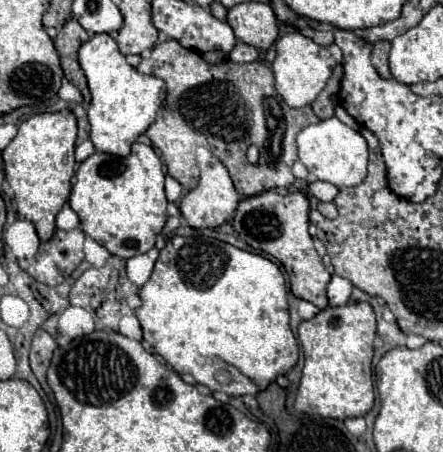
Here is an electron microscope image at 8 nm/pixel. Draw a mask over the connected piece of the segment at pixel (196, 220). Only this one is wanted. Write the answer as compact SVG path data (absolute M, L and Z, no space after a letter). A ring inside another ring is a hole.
M206 147L198 149L196 161L200 167L200 183L180 199L180 211L192 229L206 229L206 227L216 229L234 215L240 197L232 185L232 179L228 175L226 167Z

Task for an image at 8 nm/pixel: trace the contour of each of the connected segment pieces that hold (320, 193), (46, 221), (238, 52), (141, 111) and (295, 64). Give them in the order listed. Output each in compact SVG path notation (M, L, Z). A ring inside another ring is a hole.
M314 181L308 185L306 193L308 193L308 197L314 197L318 201L332 201L336 197L338 189L326 181Z
M40 113L26 119L18 127L18 135L4 149L6 181L14 189L18 217L36 225L40 241L50 241L56 231L56 215L70 197L70 179L74 175L74 143L76 115L74 113Z
M238 43L238 45L232 49L232 53L230 53L230 59L232 59L234 63L252 63L252 61L256 61L258 57L260 57L258 49L254 49L254 47L248 45L248 43Z
M92 35L80 47L80 67L88 79L92 101L88 107L90 139L96 151L126 157L132 143L156 119L166 99L166 83L154 75L138 73L118 51L118 43L108 35Z
M298 31L286 33L276 41L276 59L272 63L272 71L276 77L276 91L290 107L304 107L312 103L318 93L326 87L332 69L342 61L342 51L336 45L316 45L312 39L300 35Z

